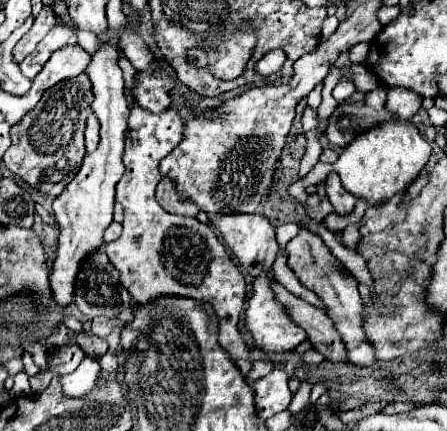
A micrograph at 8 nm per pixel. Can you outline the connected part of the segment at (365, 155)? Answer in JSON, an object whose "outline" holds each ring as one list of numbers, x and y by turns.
{"outline":[[398,87,387,88,386,109,396,113,396,121,382,123,376,129,358,135,338,157,334,165,315,165,304,177,287,188,290,194,300,203,306,203,306,187,316,185,320,179,325,179,330,171,336,171,340,175,342,187,354,195,356,199,362,199,368,203,368,207,376,207,382,203,388,203,394,195,408,189,408,185,420,175,420,171,426,167,430,157,430,143,418,133,418,129,410,123,410,117,420,109,423,99,414,91]]}

